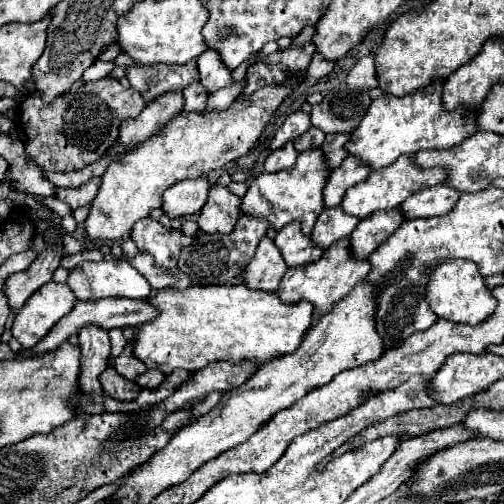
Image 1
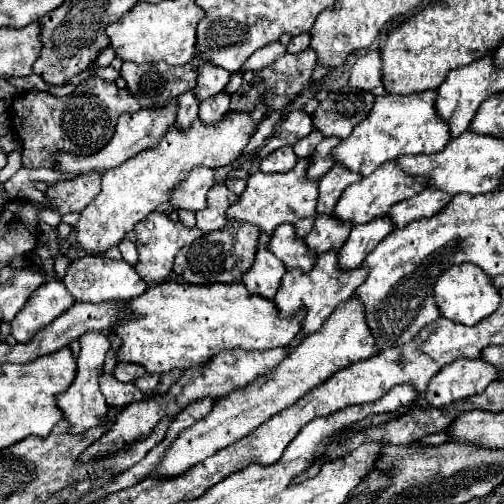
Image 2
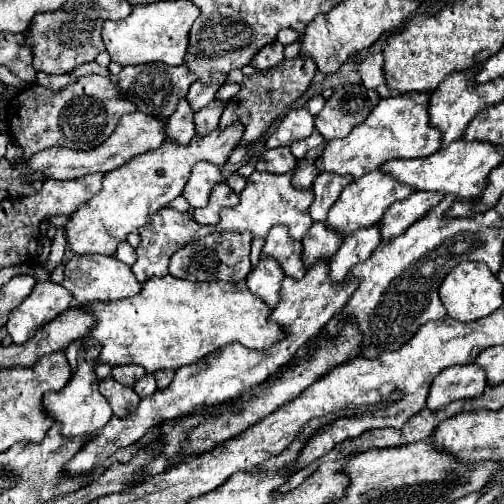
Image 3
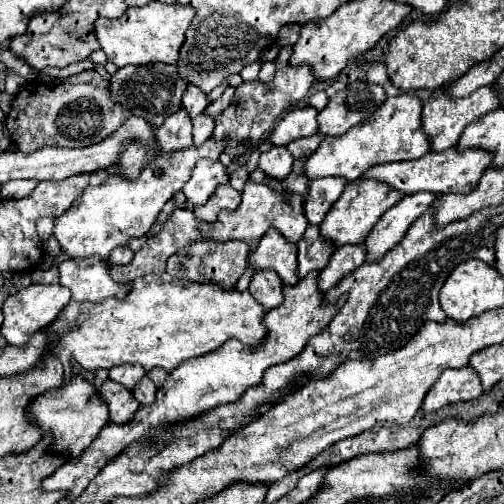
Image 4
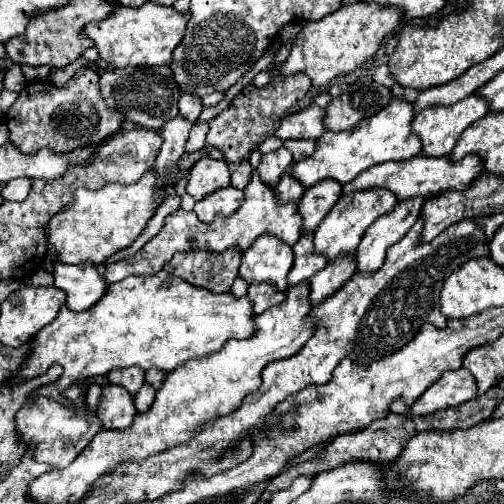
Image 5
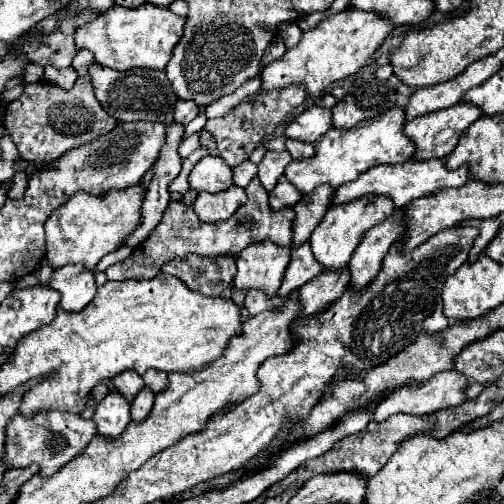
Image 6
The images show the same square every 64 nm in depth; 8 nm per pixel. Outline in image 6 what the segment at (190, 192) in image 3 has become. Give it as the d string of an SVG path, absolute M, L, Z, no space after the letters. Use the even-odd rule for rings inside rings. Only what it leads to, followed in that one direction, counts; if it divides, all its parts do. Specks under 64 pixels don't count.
M204 156L188 176L196 192L224 192L232 186L232 168L220 156Z

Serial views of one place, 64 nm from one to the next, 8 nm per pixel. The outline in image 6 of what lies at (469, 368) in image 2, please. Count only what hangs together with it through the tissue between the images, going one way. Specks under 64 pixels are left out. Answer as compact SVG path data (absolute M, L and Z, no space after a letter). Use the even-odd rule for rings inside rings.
M450 370L450 372L442 372L436 374L434 378L430 378L428 382L420 384L420 386L406 386L406 388L398 388L394 390L388 398L384 398L384 402L378 404L378 408L374 410L374 420L382 422L392 414L398 414L402 410L406 410L404 414L412 414L412 416L424 416L424 414L432 414L438 412L442 408L450 408L450 406L460 406L466 400L466 388L468 388L468 378L464 378L460 372Z

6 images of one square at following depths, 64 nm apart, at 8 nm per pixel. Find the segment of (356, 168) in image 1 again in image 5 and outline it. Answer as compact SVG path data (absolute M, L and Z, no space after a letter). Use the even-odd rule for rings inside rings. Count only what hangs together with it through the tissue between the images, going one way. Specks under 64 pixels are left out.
M414 156L414 158L404 160L404 162L384 162L380 166L372 166L368 170L364 170L352 182L344 184L344 194L380 186L380 188L392 190L398 196L398 200L406 200L406 198L412 198L416 194L434 196L434 194L440 194L446 190L464 190L480 174L482 174L480 172L480 160L476 160L476 156L464 156L464 160L456 162L456 164L452 164L452 160L448 156L446 158L444 156L440 156L440 158L436 158L436 156ZM320 180L320 184L306 188L304 196L298 202L298 210L304 218L304 232L316 230L340 196L342 184L336 184L336 180Z

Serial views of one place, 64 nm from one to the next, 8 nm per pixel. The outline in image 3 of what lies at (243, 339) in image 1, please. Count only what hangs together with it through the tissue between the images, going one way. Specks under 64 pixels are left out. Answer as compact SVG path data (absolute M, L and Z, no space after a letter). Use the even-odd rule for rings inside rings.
M170 274L152 278L138 296L118 302L86 304L98 318L98 324L80 342L86 346L100 344L100 362L108 362L110 366L140 364L148 374L194 364L232 342L240 342L250 350L264 350L280 342L286 332L280 324L270 322L272 310L268 304L250 294L250 290L236 288L246 288L246 284L188 282Z

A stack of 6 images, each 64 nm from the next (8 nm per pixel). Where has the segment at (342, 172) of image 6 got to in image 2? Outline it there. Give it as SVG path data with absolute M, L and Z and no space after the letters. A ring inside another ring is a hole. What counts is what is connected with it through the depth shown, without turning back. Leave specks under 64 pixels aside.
M418 92L408 96L398 96L398 94L376 96L376 104L368 114L368 118L364 118L354 128L354 132L332 150L334 160L350 168L352 172L360 172L368 176L384 162L404 154L442 152L446 144L452 142L452 136L448 136L448 124L444 124L444 120L436 116L434 102L436 102L436 92Z

